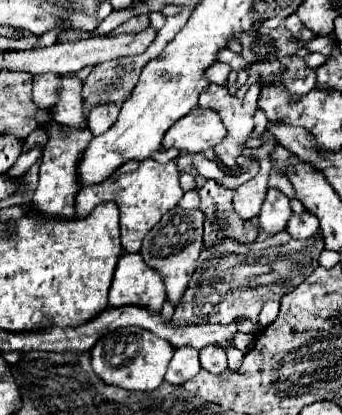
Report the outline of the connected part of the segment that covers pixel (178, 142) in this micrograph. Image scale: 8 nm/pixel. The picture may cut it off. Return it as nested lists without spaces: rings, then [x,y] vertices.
[[[197,105],[195,109],[191,109],[191,113],[187,113],[187,117],[181,117],[175,125],[171,125],[171,129],[165,133],[163,147],[201,153],[221,143],[225,135],[227,131],[219,119],[219,113]]]

